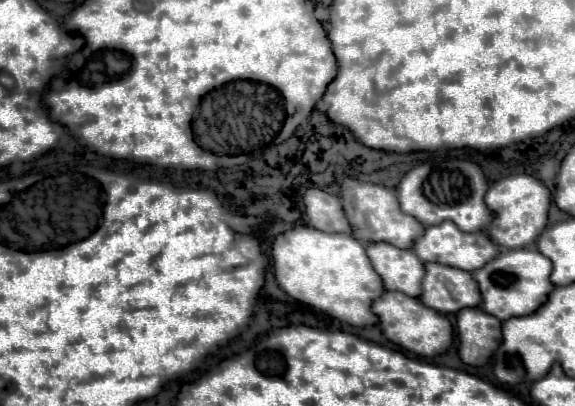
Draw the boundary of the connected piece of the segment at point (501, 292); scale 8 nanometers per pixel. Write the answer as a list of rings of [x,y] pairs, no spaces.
[[[518,248],[518,250],[502,250],[484,268],[474,270],[472,278],[478,282],[482,294],[482,304],[480,304],[482,310],[504,322],[512,316],[532,314],[532,310],[536,310],[540,302],[544,302],[544,298],[554,288],[552,282],[548,282],[550,272],[552,272],[552,262],[548,262],[548,258],[544,258],[538,250]]]

